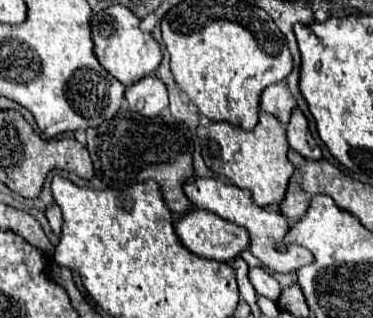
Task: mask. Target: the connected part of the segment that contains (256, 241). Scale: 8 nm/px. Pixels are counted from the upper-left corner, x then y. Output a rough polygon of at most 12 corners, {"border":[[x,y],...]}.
{"border":[[200,179],[184,187],[208,209],[250,231],[266,269],[294,273],[308,249],[278,245],[290,231],[282,213],[258,207],[248,189]]}

